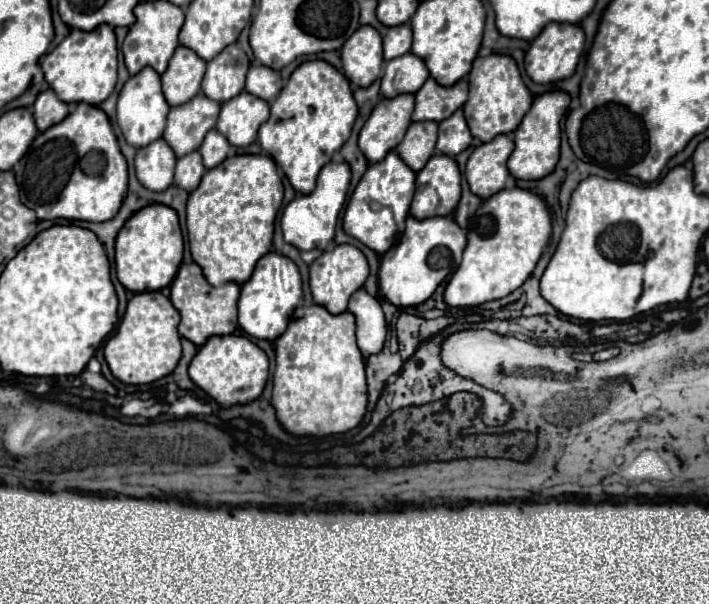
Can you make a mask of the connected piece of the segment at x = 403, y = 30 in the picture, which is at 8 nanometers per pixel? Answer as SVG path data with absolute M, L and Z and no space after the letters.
M408 23L390 27L384 35L384 59L394 59L398 55L408 53L412 47L412 29Z

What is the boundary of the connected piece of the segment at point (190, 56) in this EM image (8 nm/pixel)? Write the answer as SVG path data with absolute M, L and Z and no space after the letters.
M180 45L170 59L168 69L162 73L162 91L166 101L174 107L200 93L202 71L206 71L206 61L192 49Z

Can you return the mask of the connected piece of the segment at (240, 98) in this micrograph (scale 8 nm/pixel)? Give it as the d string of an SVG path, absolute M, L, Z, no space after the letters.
M242 91L234 99L222 103L216 129L234 145L246 147L256 139L258 127L268 119L270 103Z

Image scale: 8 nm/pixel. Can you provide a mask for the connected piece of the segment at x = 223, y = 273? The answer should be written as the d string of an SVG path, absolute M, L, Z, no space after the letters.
M234 155L204 173L200 185L188 197L186 229L192 259L202 267L208 283L224 285L234 281L242 285L246 279L250 279L256 261L272 249L274 219L282 205L282 195L284 187L278 175L278 167L274 159L266 155Z

